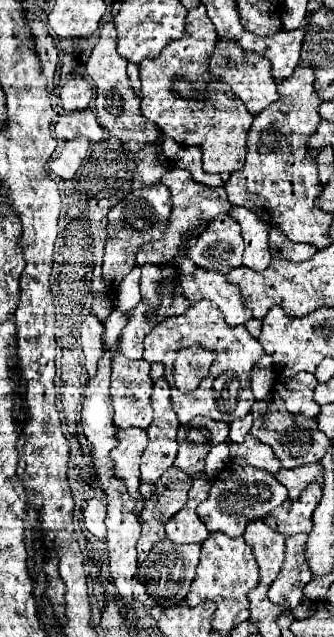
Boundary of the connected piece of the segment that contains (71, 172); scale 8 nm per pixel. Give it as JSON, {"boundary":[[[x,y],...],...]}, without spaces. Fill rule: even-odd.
{"boundary":[[[77,137],[77,139],[67,141],[63,145],[61,153],[51,159],[51,171],[61,179],[73,179],[89,145],[91,145],[91,141],[85,137]]]}

